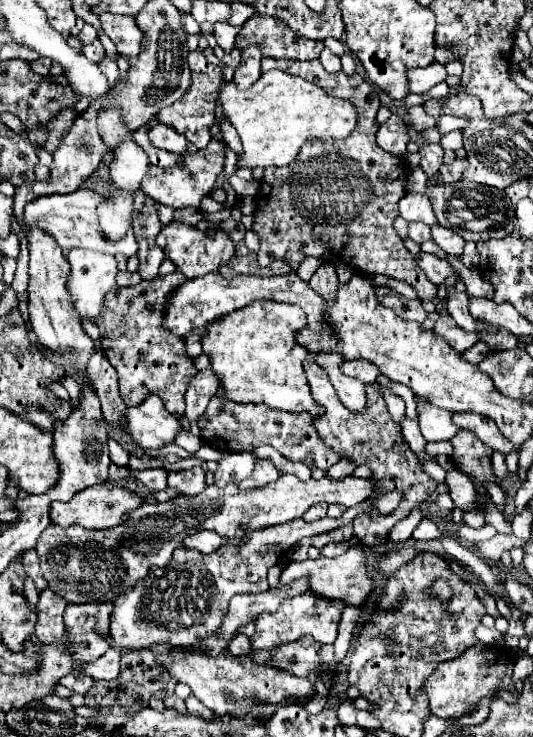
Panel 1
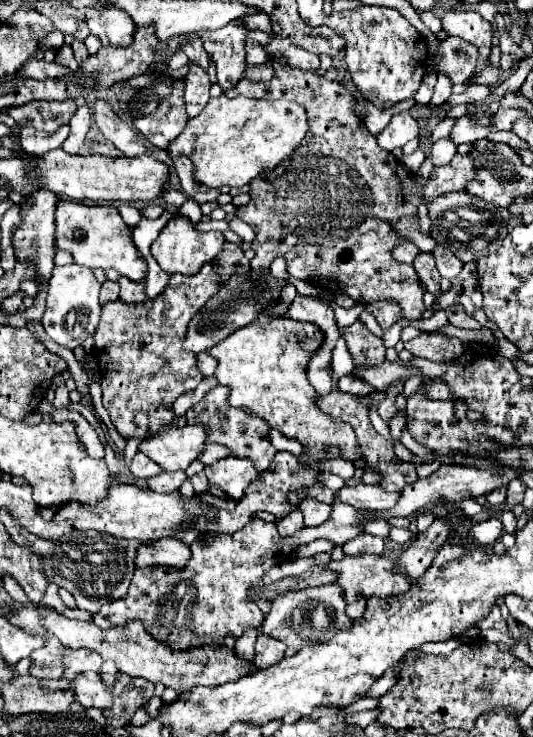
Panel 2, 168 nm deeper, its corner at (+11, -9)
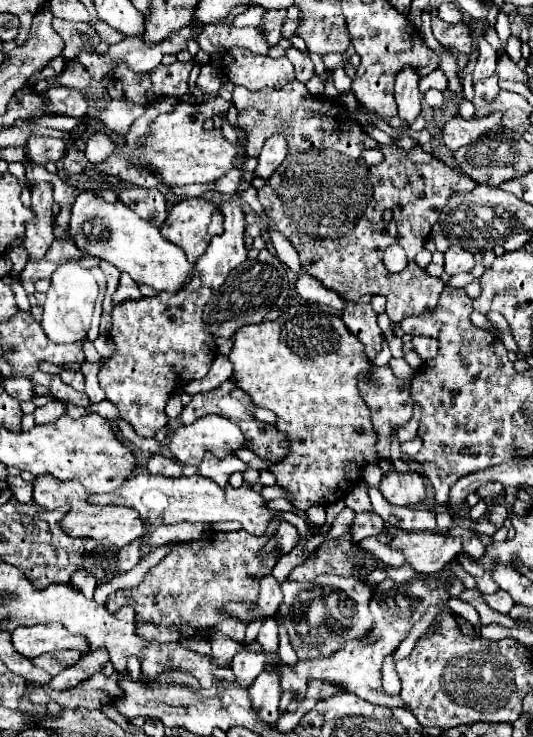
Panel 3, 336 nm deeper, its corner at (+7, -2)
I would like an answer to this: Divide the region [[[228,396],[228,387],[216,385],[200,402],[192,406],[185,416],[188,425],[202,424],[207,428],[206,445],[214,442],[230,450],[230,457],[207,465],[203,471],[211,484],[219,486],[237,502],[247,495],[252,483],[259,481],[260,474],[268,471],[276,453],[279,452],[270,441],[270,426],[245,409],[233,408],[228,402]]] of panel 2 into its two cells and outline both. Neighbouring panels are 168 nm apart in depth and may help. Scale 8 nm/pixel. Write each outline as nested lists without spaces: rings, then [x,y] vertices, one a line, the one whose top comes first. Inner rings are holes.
[[[216,385],[200,402],[197,402],[186,412],[187,424],[202,424],[207,428],[205,431],[207,432],[205,437],[206,445],[213,442],[222,444],[230,450],[230,457],[248,458],[255,464],[255,468],[259,469],[260,473],[268,471],[268,467],[276,457],[276,453],[279,453],[272,445],[272,441],[270,441],[270,426],[245,409],[233,408],[228,402],[228,396],[228,387]]]
[[[245,457],[221,459],[207,465],[203,471],[211,484],[219,486],[236,502],[247,495],[249,487],[259,481],[261,474],[255,464]]]

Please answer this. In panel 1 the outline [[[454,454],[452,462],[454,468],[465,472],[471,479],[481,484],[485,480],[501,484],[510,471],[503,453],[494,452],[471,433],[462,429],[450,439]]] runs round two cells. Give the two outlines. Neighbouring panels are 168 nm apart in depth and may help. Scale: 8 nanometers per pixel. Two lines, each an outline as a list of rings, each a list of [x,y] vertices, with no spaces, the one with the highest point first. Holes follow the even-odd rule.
[[[465,429],[460,430],[450,441],[454,449],[452,455],[454,468],[460,469],[481,484],[485,480],[498,484],[491,466],[494,451],[490,447]]]
[[[493,453],[491,466],[493,468],[494,475],[496,475],[498,480],[498,484],[503,483],[503,481],[511,475],[506,463],[506,456],[503,455],[503,453]]]

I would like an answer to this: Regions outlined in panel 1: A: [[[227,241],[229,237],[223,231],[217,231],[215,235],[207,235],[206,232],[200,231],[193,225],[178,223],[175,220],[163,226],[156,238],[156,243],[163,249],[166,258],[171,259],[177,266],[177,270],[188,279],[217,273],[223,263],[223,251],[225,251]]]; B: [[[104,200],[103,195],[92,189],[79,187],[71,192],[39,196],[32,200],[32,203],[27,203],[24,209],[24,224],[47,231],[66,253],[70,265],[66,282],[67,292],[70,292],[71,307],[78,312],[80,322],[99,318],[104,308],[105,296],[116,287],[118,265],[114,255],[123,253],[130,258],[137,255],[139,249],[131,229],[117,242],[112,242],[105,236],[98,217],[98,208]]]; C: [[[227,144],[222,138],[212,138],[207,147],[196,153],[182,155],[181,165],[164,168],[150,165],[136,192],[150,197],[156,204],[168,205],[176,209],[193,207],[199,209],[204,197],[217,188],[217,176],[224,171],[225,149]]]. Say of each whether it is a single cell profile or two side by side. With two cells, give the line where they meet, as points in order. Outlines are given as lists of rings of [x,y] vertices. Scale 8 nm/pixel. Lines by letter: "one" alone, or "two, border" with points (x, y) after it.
A: one
B: two, border (66, 253), (71, 249), (81, 248), (100, 250), (113, 255)
C: one

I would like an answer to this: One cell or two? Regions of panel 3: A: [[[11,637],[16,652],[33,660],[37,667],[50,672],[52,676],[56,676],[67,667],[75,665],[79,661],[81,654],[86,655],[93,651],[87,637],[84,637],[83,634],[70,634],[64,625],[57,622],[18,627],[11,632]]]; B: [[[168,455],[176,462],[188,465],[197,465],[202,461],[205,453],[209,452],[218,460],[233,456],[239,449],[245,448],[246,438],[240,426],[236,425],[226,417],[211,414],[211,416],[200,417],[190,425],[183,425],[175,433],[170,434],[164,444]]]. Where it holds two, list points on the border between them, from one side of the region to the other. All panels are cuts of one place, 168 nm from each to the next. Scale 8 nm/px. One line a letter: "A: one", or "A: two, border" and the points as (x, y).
A: two, border (80, 654), (75, 649), (61, 649), (38, 655), (33, 660)
B: one

